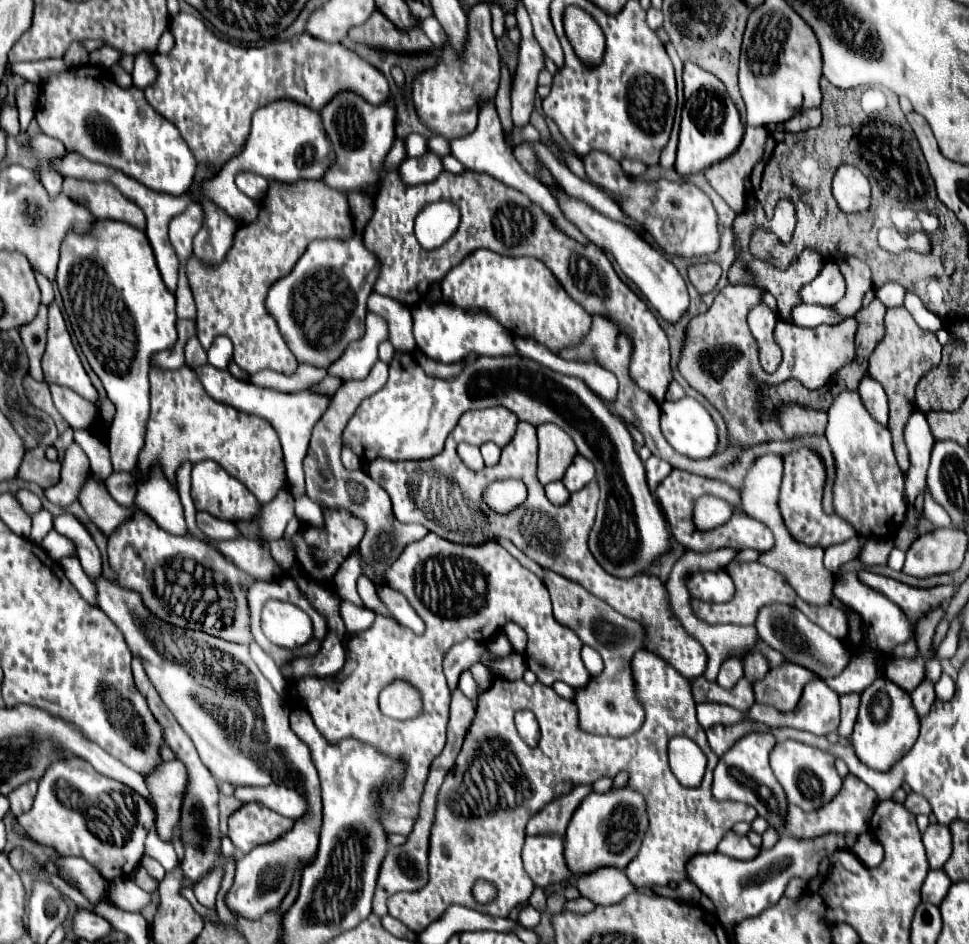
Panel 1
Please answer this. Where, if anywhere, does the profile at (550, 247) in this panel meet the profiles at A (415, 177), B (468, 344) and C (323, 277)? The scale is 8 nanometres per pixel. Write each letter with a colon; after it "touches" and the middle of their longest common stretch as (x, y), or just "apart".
A: touches (417, 183)
B: touches (417, 303)
C: touches (376, 255)

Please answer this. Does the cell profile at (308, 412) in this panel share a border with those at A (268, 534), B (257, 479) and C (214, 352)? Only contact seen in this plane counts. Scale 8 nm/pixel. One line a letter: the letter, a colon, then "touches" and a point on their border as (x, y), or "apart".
A: touches (289, 490)
B: touches (250, 413)
C: touches (217, 367)

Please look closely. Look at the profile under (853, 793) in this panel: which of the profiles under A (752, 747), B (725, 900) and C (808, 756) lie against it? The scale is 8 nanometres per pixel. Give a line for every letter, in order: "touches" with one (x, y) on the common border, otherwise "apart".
A: touches (786, 817)
B: touches (813, 836)
C: touches (820, 806)

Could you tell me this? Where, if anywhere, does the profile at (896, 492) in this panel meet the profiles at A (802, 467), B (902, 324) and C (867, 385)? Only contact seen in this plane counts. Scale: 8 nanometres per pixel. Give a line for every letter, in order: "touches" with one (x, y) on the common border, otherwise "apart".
A: touches (847, 522)
B: touches (893, 450)
C: touches (867, 410)

